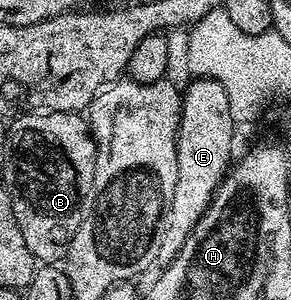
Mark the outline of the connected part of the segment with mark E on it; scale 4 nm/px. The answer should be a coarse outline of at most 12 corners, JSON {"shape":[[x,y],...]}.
{"shape":[[211,77],[185,86],[178,178],[157,264],[172,264],[229,174],[236,122]]}

